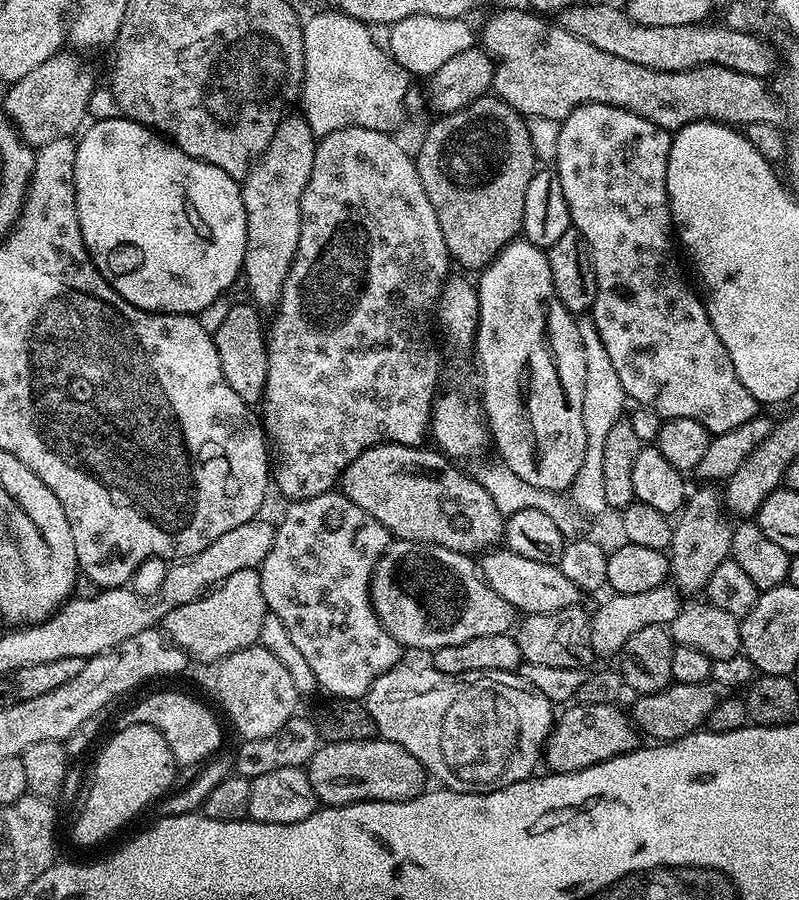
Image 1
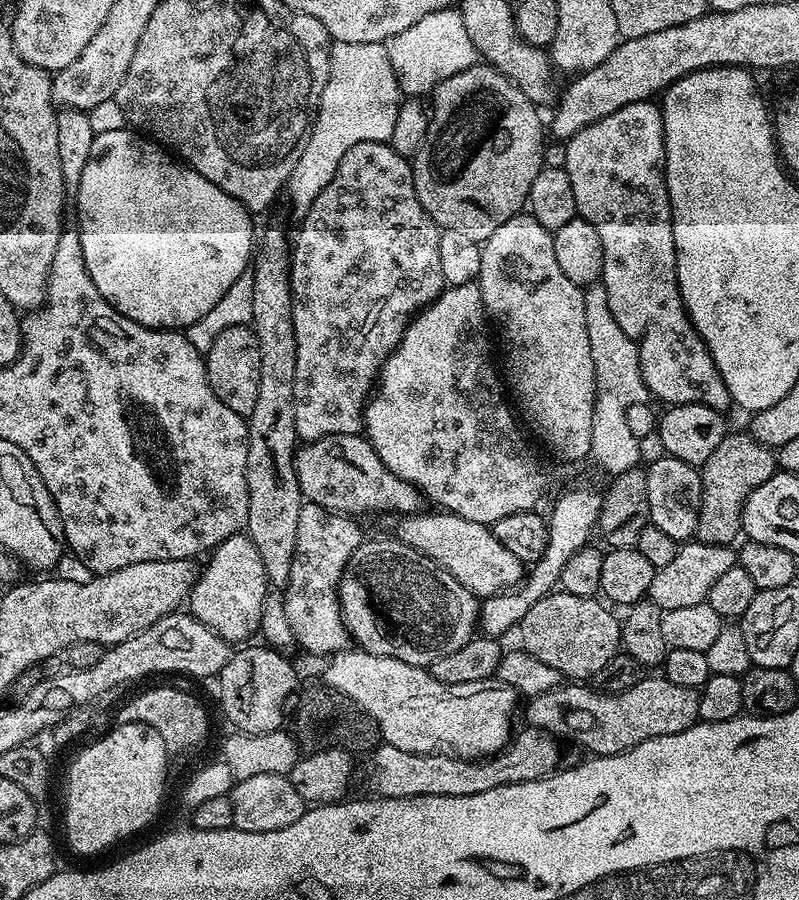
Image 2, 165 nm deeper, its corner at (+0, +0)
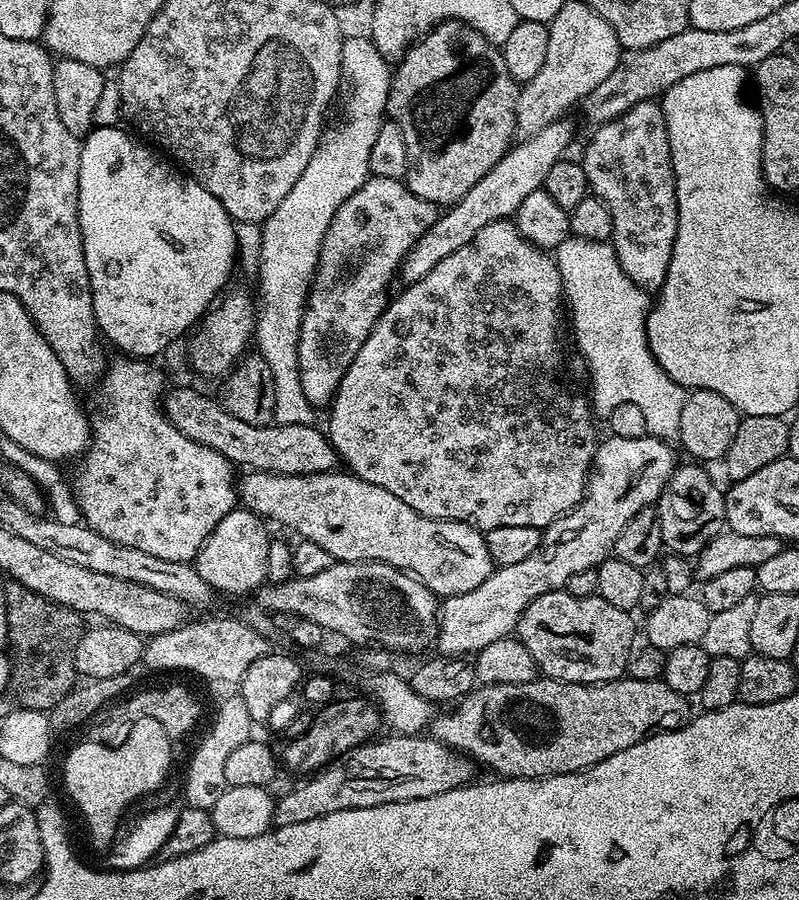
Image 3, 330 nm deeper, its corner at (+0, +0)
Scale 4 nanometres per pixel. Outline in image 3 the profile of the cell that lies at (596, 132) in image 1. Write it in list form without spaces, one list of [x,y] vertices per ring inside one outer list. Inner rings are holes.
[[[656,100],[638,102],[618,118],[599,125],[596,133],[588,140],[584,148],[582,163],[591,195],[606,202],[612,219],[611,245],[618,254],[618,262],[630,278],[645,292],[659,293],[670,266],[670,254],[674,250],[674,238],[678,234],[678,202],[676,201],[676,175],[670,158],[670,142],[666,130],[666,118],[663,107]]]

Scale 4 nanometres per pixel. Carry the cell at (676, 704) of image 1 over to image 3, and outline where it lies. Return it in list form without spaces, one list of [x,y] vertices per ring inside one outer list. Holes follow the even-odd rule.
[[[537,678],[530,682],[522,682],[521,684],[485,684],[483,687],[477,686],[473,688],[459,703],[449,707],[452,708],[449,712],[444,712],[441,716],[439,713],[430,725],[430,735],[432,739],[442,741],[450,749],[467,753],[473,761],[479,762],[481,760],[492,771],[492,774],[495,774],[497,777],[539,780],[546,776],[583,772],[585,768],[593,768],[598,762],[618,754],[618,750],[626,750],[626,746],[640,744],[646,737],[652,736],[656,732],[672,732],[675,728],[683,728],[690,719],[688,704],[689,701],[674,690],[670,690],[670,686],[666,686],[663,679],[629,680],[621,678],[618,680],[607,680],[601,684],[567,684],[561,680]]]

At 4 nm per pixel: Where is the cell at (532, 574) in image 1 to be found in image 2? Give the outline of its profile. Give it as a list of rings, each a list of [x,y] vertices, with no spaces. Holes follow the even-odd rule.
[[[431,511],[401,515],[397,519],[400,521],[396,524],[395,539],[426,554],[426,558],[454,574],[454,578],[458,578],[458,582],[462,582],[462,586],[466,586],[466,590],[473,592],[477,598],[507,592],[524,579],[526,566],[514,558],[514,554],[510,554],[510,550],[506,550],[498,538],[494,538],[489,525],[470,522],[466,518],[455,516],[453,512]]]

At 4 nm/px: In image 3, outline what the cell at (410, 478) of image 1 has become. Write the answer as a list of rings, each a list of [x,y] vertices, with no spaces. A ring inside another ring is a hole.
[[[192,388],[167,389],[162,400],[162,407],[169,422],[186,438],[206,446],[210,450],[218,450],[232,465],[244,470],[257,472],[273,472],[274,474],[318,474],[331,472],[337,467],[338,457],[329,442],[327,435],[320,432],[312,424],[277,424],[268,426],[249,426],[247,422],[234,418],[220,405],[219,399],[203,396]]]

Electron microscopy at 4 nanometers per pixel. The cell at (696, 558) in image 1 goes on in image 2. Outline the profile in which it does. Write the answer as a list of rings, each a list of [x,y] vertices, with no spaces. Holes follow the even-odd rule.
[[[729,431],[718,442],[714,454],[706,458],[704,464],[699,465],[700,473],[700,513],[695,539],[702,544],[737,543],[736,535],[741,535],[744,523],[742,510],[746,506],[746,498],[762,486],[778,470],[776,452],[758,442],[747,431]]]

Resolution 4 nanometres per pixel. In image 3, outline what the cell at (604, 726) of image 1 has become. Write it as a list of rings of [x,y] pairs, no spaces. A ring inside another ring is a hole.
[[[388,734],[385,740],[380,739],[342,753],[315,774],[309,775],[305,784],[293,786],[290,794],[276,800],[273,825],[278,828],[294,826],[294,822],[310,822],[310,818],[322,818],[322,814],[334,814],[338,810],[434,798],[434,794],[446,794],[446,790],[473,783],[473,761],[465,753],[432,739],[431,735]]]

